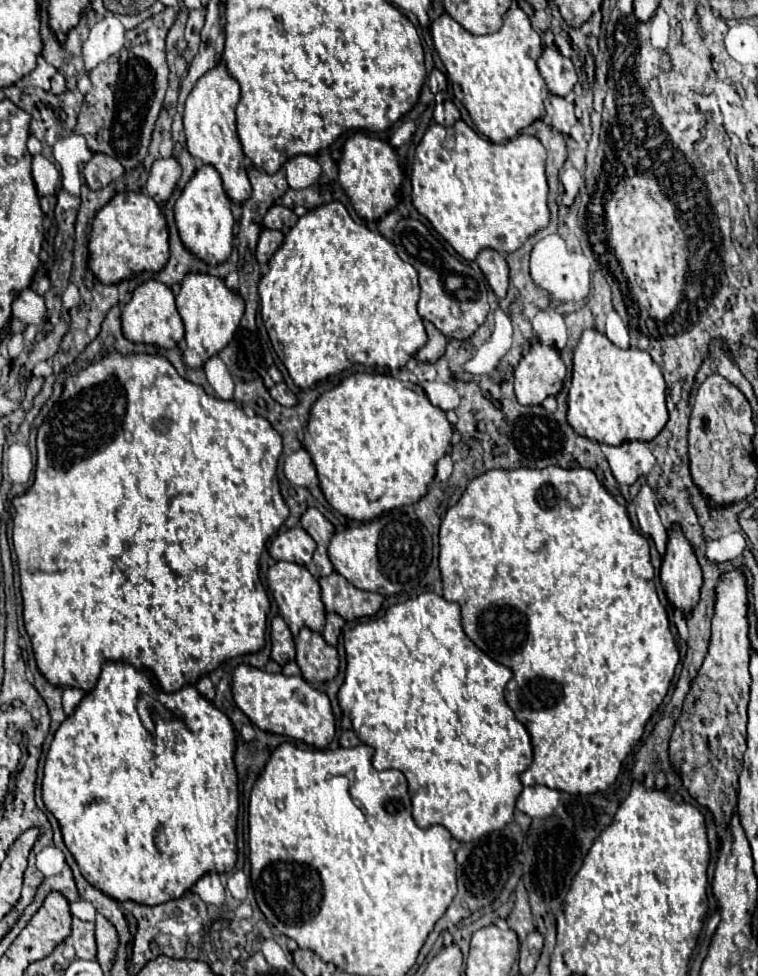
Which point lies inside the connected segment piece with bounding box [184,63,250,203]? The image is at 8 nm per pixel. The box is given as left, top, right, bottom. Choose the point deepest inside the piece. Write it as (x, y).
(209, 121)

